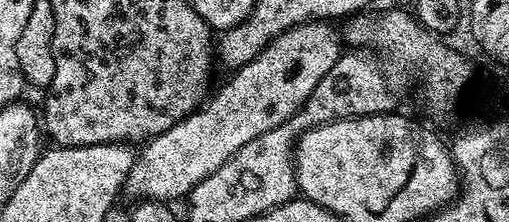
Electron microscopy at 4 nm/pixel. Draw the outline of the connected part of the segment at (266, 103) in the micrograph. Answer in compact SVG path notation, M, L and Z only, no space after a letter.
M307 21L305 25L295 25L292 29L287 29L280 37L274 37L272 44L268 45L263 51L258 54L255 61L246 63L241 69L235 70L231 74L232 81L228 81L220 90L213 92L207 98L206 104L199 111L184 117L174 127L170 127L166 131L162 131L158 136L151 138L143 146L144 150L139 150L136 153L136 161L130 167L128 178L124 181L123 192L129 193L132 199L143 199L145 201L163 201L165 203L175 202L175 197L180 199L187 198L187 195L192 188L198 183L202 183L202 179L206 179L206 175L214 175L214 171L218 171L218 167L222 167L222 163L226 163L226 159L230 159L230 155L234 155L234 151L238 151L246 143L250 143L250 139L258 139L258 135L266 135L266 131L274 131L274 127L278 127L282 123L286 123L297 111L306 103L306 99L310 99L310 91L314 91L314 87L318 87L318 83L322 83L322 75L326 75L326 71L330 71L330 67L334 67L334 63L342 56L342 37L335 29L335 24L328 21Z

